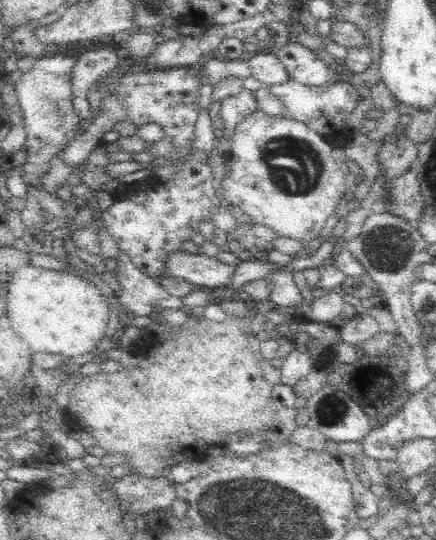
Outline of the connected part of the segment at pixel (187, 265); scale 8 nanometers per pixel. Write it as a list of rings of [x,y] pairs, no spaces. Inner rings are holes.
[[[184,250],[167,257],[165,270],[178,279],[213,289],[231,287],[236,267],[217,258],[188,254]]]

